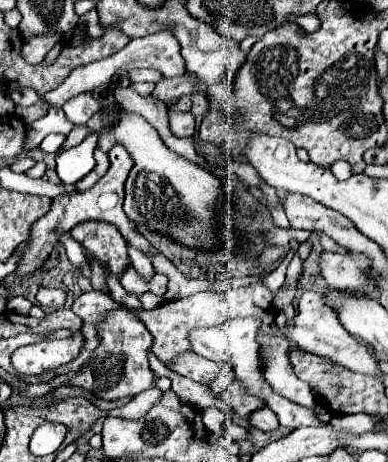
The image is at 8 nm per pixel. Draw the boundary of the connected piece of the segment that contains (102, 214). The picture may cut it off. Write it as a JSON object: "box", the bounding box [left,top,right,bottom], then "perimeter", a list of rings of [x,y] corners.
{"box":[16,146,154,278],"perimeter":[[[114,146],[110,152],[108,152],[108,158],[110,158],[110,168],[108,172],[86,192],[72,192],[72,194],[60,194],[52,200],[52,208],[48,214],[44,214],[42,218],[38,218],[30,230],[30,236],[28,236],[28,244],[16,264],[16,276],[18,278],[26,278],[30,276],[34,270],[38,270],[46,258],[50,256],[54,244],[58,242],[60,238],[60,232],[68,232],[70,228],[74,228],[76,224],[84,222],[84,220],[104,220],[104,222],[110,222],[114,226],[118,226],[118,230],[122,232],[122,236],[132,244],[136,246],[144,256],[152,256],[154,246],[144,238],[140,236],[140,232],[136,230],[136,226],[126,218],[124,210],[122,210],[122,202],[124,202],[124,180],[132,168],[132,158],[128,156],[128,152],[122,148],[122,146]]]}

